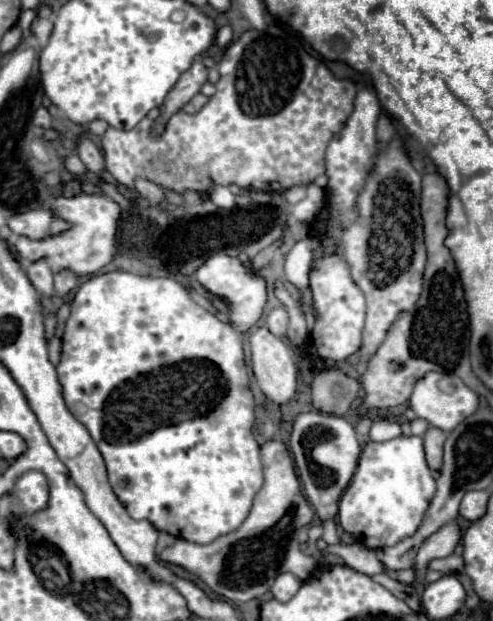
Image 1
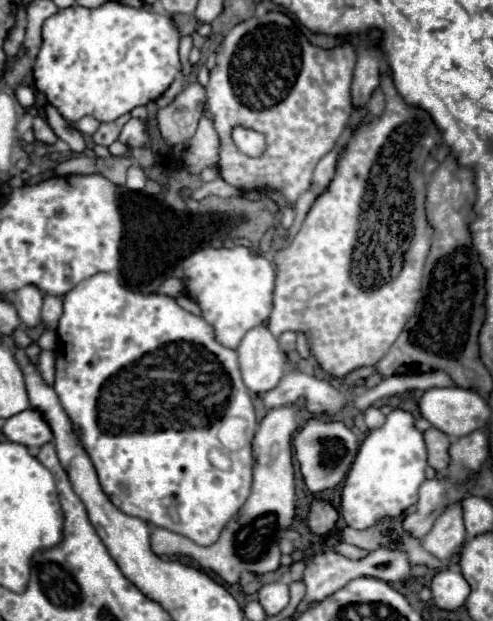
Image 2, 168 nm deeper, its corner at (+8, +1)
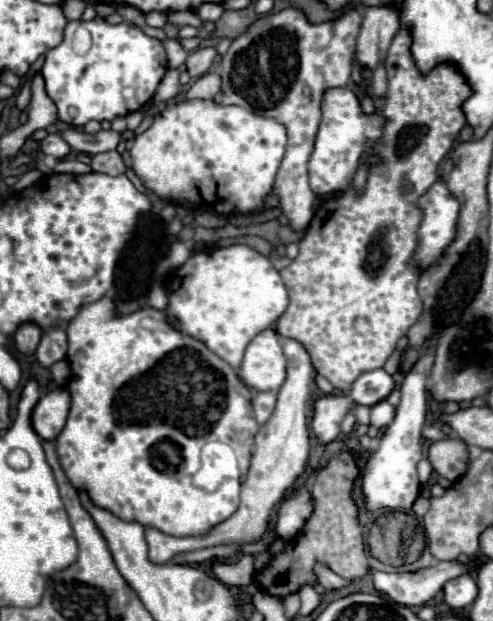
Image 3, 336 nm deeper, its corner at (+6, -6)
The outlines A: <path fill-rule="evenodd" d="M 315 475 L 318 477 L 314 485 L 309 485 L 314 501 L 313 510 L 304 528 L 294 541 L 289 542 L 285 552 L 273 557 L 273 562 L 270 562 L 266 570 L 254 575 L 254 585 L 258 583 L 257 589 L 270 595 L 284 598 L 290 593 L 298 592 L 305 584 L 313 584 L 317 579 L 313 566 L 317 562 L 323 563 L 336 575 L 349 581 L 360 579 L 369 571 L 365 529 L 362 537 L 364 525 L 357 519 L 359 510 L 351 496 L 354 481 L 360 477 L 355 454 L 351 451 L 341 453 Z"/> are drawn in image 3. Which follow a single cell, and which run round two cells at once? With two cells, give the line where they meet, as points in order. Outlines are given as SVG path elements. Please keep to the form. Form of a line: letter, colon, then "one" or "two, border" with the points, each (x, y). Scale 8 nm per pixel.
A: one

